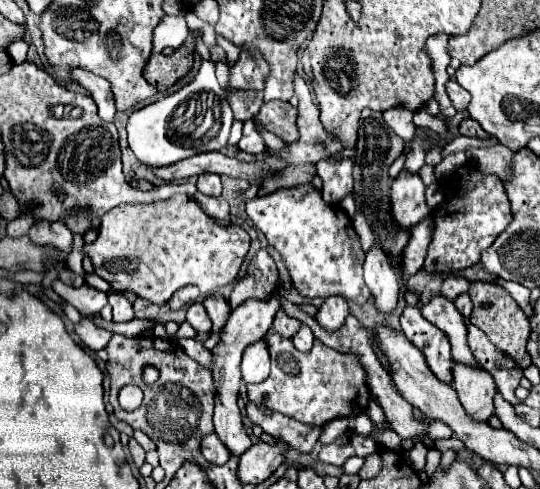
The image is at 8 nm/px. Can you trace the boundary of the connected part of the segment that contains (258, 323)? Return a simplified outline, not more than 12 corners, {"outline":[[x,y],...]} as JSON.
{"outline":[[245,300],[215,352],[215,434],[239,456],[253,446],[237,406],[243,350],[261,340],[281,308]]}

